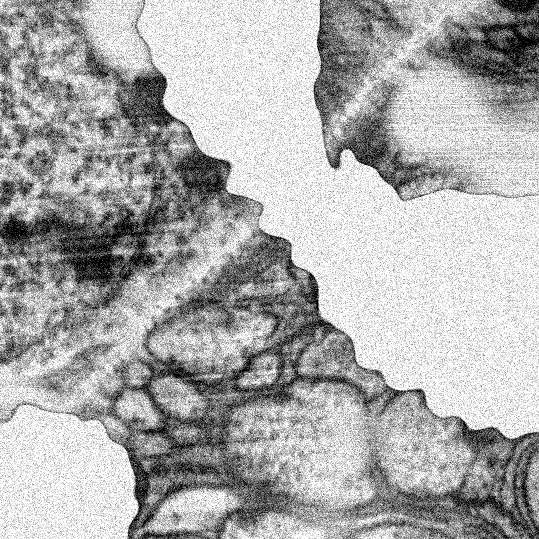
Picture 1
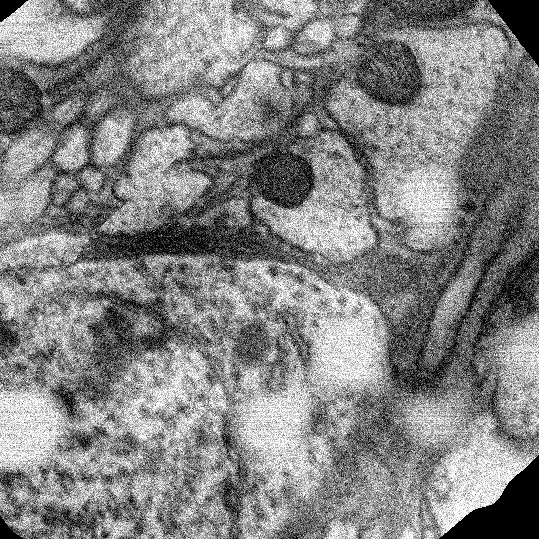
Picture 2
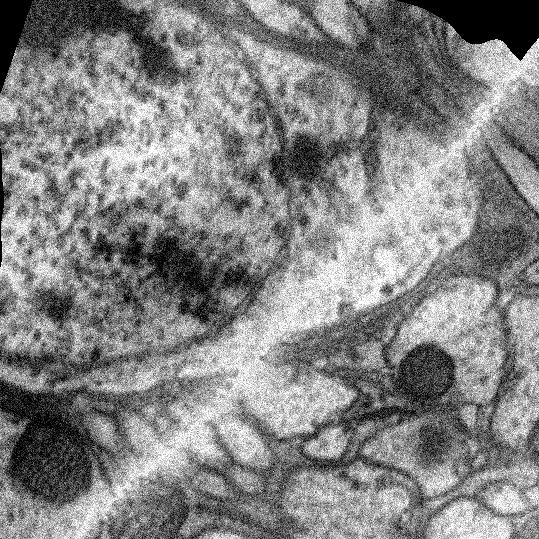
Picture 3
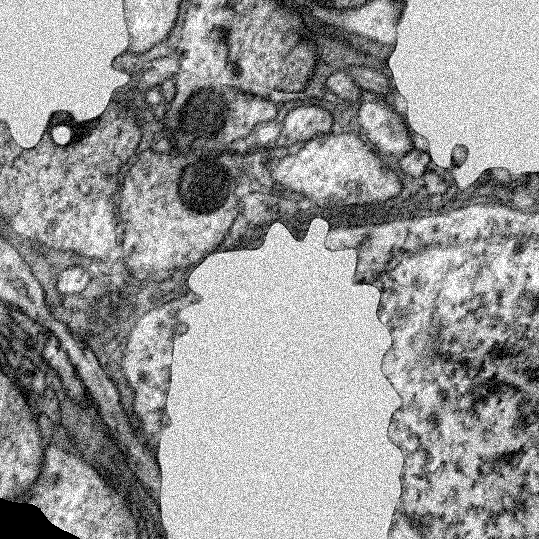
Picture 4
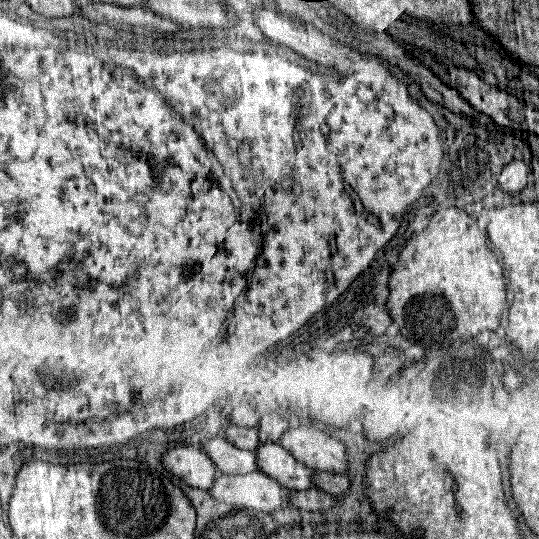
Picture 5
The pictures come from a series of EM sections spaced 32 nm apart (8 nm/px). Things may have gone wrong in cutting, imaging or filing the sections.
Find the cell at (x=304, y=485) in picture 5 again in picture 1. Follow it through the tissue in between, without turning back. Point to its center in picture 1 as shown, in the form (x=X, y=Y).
(x=134, y=407)

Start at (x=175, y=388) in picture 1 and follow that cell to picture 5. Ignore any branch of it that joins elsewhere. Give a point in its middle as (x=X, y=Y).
(x=318, y=452)

